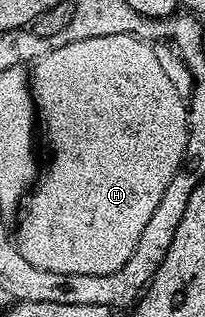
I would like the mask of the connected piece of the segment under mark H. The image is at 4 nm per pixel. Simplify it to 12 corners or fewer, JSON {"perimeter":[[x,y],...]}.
{"perimeter":[[148,41],[34,61],[21,258],[129,262],[189,152]]}

